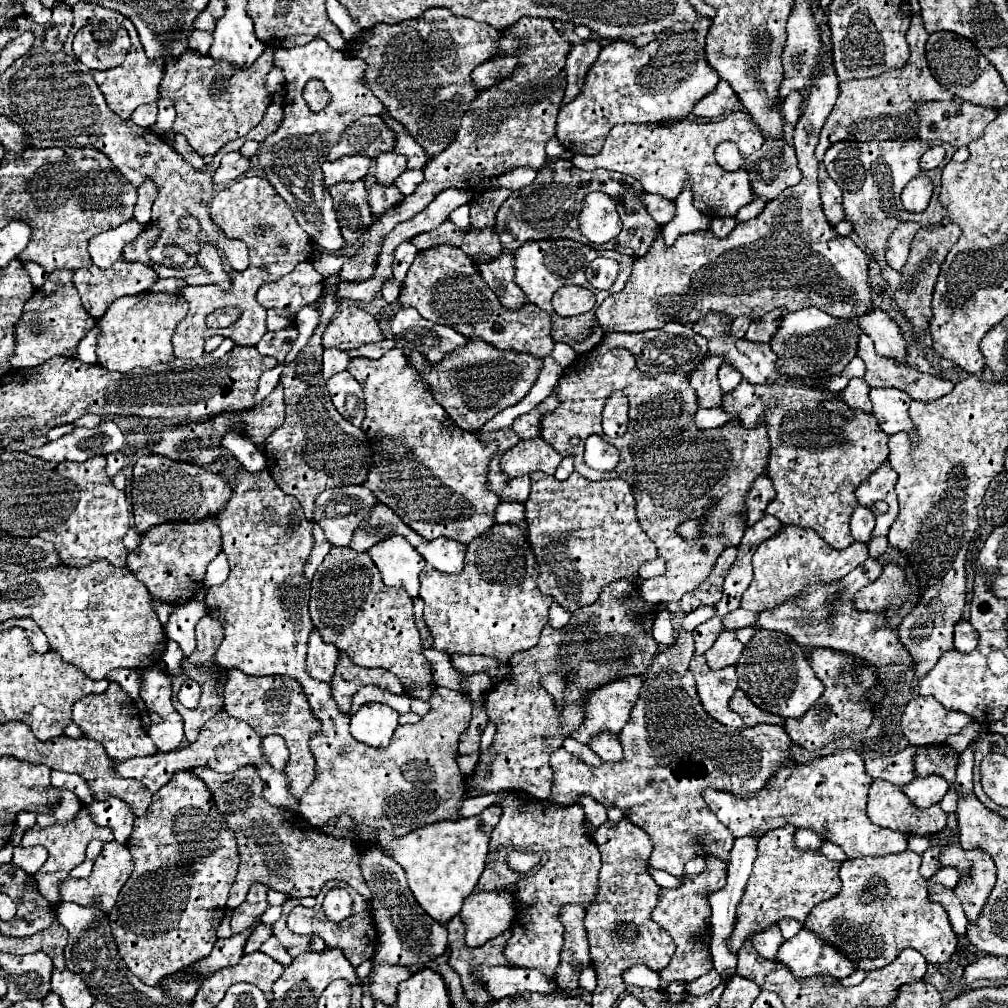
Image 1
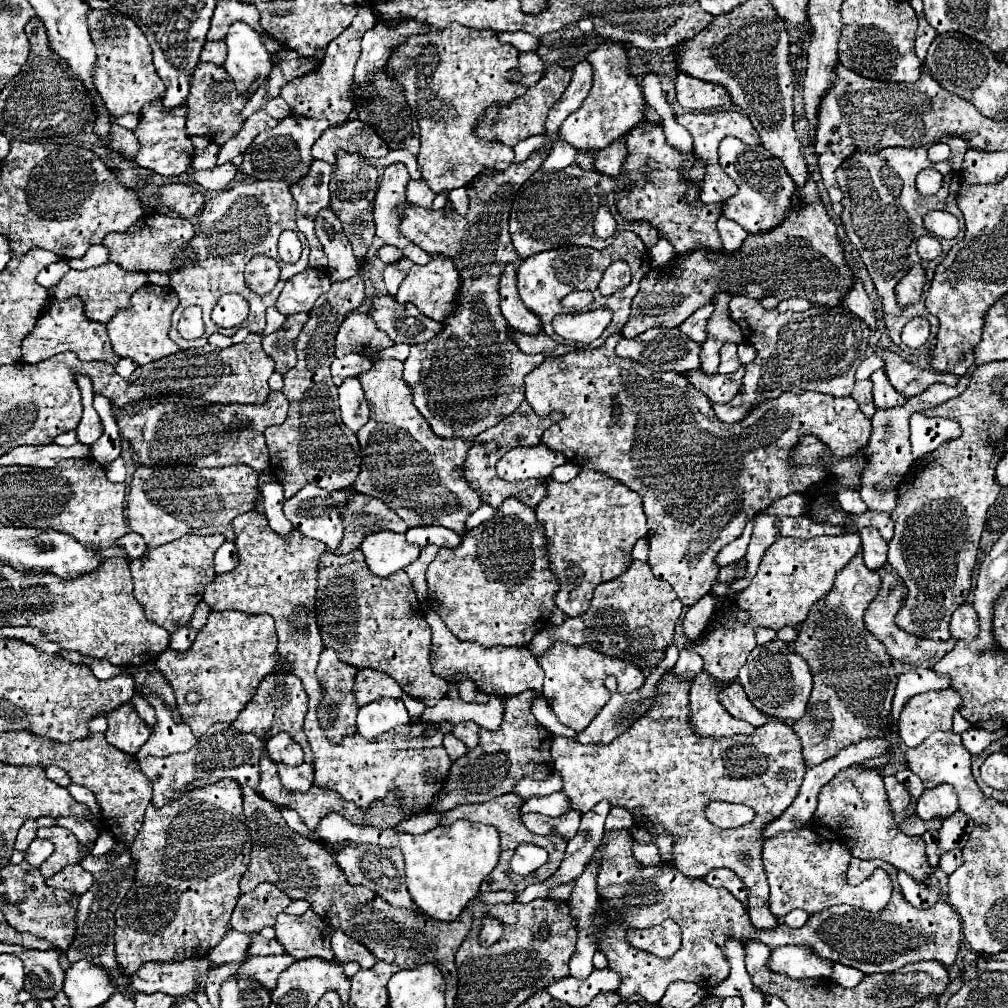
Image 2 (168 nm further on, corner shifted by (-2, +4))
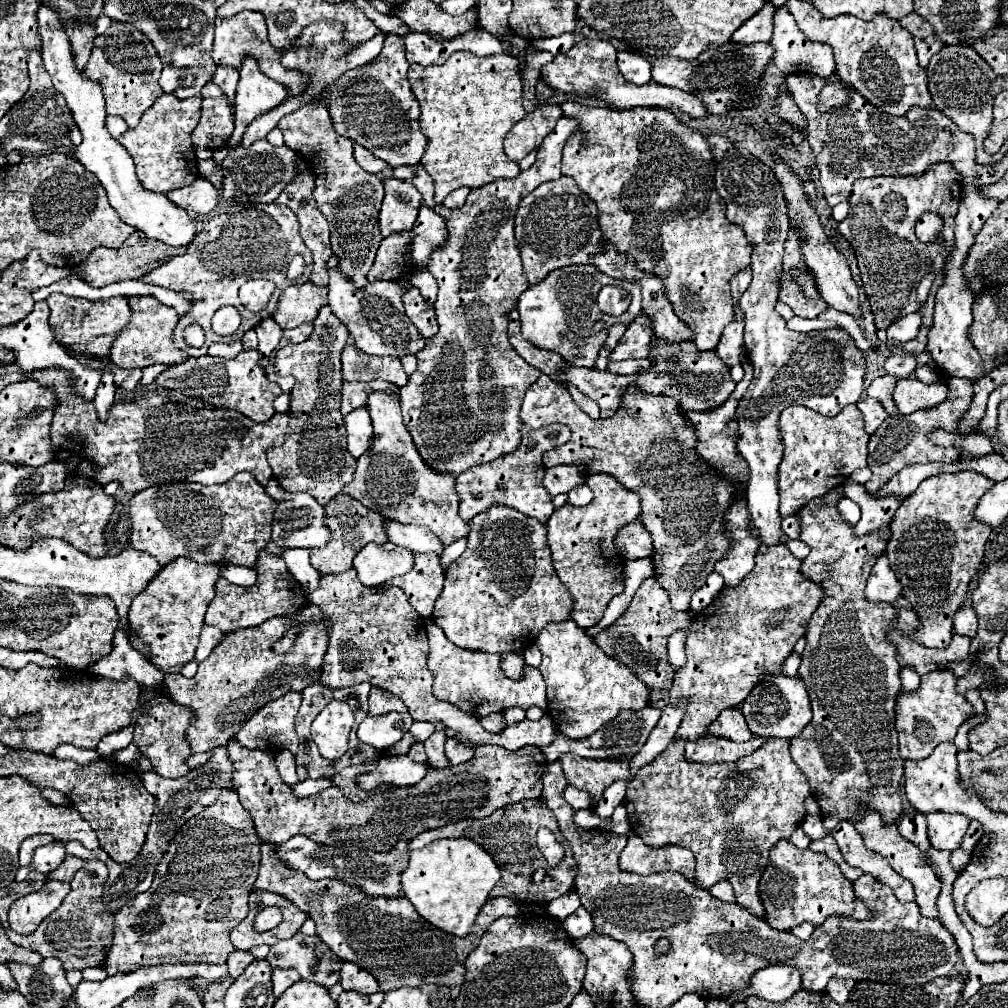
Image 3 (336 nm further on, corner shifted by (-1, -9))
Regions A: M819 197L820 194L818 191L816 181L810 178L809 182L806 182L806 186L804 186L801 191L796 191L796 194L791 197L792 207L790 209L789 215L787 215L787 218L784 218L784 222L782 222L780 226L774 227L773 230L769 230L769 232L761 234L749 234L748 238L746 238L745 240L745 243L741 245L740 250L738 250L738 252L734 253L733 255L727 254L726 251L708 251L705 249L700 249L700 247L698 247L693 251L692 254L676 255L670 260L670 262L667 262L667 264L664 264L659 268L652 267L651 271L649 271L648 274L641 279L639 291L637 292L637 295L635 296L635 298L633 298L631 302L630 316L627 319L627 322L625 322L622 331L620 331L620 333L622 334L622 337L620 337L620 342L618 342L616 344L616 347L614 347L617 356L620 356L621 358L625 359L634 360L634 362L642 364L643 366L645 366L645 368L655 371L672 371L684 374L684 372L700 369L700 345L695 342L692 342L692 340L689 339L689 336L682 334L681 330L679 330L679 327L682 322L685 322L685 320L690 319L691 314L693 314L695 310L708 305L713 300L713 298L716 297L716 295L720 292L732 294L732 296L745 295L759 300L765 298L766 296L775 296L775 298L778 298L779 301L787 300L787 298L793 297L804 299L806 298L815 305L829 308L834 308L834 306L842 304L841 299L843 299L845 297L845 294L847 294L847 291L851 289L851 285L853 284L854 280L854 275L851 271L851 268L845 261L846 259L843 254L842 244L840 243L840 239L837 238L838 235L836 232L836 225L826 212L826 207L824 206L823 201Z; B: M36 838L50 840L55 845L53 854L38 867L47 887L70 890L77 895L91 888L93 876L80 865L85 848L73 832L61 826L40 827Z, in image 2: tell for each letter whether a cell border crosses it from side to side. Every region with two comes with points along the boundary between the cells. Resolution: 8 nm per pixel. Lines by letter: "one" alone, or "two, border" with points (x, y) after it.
A: two, border (678, 327), (650, 327), (634, 337), (622, 337)
B: two, border (79, 863), (65, 865), (46, 879)

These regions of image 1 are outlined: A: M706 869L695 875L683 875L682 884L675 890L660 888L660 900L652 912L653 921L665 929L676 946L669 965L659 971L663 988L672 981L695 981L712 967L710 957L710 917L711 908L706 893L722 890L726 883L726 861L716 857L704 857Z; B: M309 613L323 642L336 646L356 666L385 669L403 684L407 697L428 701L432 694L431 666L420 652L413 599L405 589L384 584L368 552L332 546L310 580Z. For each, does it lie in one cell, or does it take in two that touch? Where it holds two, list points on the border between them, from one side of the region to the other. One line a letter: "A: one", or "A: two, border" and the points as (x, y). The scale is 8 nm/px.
A: one
B: one

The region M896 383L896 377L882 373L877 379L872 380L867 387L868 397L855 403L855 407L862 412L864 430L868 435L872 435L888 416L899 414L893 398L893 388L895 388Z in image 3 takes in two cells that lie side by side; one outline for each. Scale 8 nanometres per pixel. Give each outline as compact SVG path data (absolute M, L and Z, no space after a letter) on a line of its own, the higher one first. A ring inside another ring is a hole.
M882 373L877 379L875 378L872 380L867 387L868 389L866 389L867 395L878 400L888 416L899 414L893 398L893 388L895 388L896 383L896 377L887 373Z
M864 397L855 403L855 407L862 412L864 420L864 430L868 435L872 435L878 426L888 418L882 404L873 397Z

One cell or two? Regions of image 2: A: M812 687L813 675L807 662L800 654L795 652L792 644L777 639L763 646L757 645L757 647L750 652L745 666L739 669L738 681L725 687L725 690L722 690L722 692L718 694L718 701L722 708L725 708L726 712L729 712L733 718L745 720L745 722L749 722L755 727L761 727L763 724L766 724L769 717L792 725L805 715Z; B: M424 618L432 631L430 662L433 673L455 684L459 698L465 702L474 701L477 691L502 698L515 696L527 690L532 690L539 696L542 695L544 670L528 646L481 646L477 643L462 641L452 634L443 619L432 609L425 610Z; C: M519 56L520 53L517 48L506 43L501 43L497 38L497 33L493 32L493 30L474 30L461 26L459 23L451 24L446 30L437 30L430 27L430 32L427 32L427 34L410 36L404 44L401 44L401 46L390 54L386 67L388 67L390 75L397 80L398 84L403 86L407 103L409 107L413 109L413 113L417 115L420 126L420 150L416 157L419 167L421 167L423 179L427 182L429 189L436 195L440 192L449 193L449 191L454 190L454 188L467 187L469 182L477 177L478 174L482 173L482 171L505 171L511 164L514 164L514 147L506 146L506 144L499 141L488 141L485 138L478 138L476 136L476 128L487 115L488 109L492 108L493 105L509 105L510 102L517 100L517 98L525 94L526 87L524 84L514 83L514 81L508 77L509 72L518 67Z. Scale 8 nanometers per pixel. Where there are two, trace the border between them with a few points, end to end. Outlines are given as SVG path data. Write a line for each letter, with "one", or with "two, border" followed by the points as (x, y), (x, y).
A: two, border (738, 680), (750, 703), (768, 717)
B: two, border (455, 683), (458, 677), (467, 677), (478, 690)
C: one

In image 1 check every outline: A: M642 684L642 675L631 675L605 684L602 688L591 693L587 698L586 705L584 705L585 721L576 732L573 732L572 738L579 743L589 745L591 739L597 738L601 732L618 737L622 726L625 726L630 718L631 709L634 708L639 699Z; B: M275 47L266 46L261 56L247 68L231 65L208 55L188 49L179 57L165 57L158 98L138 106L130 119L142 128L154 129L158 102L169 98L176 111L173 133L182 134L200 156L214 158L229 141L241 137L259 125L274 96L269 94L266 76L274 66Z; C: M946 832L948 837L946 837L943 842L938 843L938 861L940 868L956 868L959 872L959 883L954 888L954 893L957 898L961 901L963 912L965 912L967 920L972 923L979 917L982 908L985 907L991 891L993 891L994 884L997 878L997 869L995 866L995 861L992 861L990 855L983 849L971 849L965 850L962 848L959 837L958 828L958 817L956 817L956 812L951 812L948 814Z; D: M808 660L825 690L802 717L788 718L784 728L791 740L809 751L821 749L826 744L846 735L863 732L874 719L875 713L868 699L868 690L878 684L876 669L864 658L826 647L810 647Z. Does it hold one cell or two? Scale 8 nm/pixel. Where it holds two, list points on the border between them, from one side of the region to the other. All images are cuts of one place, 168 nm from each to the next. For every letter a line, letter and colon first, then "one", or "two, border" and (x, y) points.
A: one
B: one
C: one
D: one

